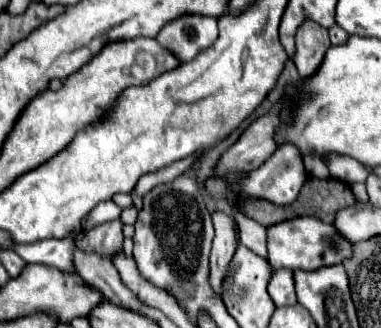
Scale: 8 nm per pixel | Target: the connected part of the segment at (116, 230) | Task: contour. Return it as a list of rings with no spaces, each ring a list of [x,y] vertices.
[[[112,220],[98,224],[76,236],[76,246],[82,250],[92,250],[104,258],[114,258],[122,250],[122,222]]]

